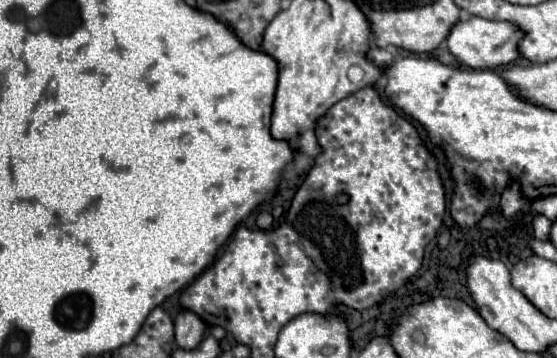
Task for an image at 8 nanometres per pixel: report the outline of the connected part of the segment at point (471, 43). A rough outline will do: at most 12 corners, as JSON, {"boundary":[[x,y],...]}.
{"boundary":[[462,17],[448,51],[472,69],[520,57],[522,31],[508,21]]}

